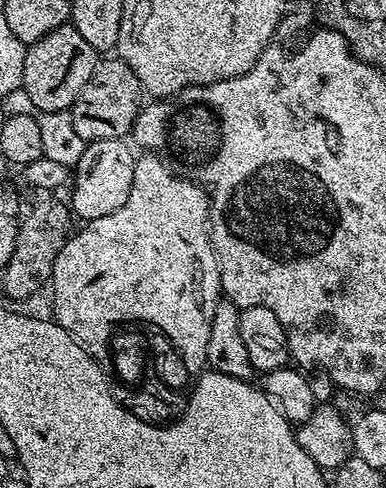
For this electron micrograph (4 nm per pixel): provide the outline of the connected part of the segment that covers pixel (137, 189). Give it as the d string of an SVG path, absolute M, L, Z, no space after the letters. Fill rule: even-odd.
M141 156L136 158L137 166L135 167L135 175L131 179L131 195L127 195L127 203L123 203L123 207L119 207L119 211L111 211L111 215L103 215L103 219L84 222L80 226L82 229L77 234L74 232L65 242L62 250L59 251L58 258L54 261L51 278L54 313L52 316L58 325L62 325L86 349L97 349L97 341L101 341L101 325L105 325L105 321L117 321L117 317L149 317L149 321L157 321L157 325L165 325L165 329L169 329L169 333L173 333L173 341L177 341L177 345L181 345L180 353L185 353L185 361L189 361L189 365L193 365L193 370L200 374L207 365L205 352L207 351L208 335L211 332L212 316L215 315L215 307L221 293L221 271L217 268L217 253L209 238L209 194L196 180L172 173L157 158L160 156ZM192 301L197 301L197 326L193 326L193 309L189 306Z

